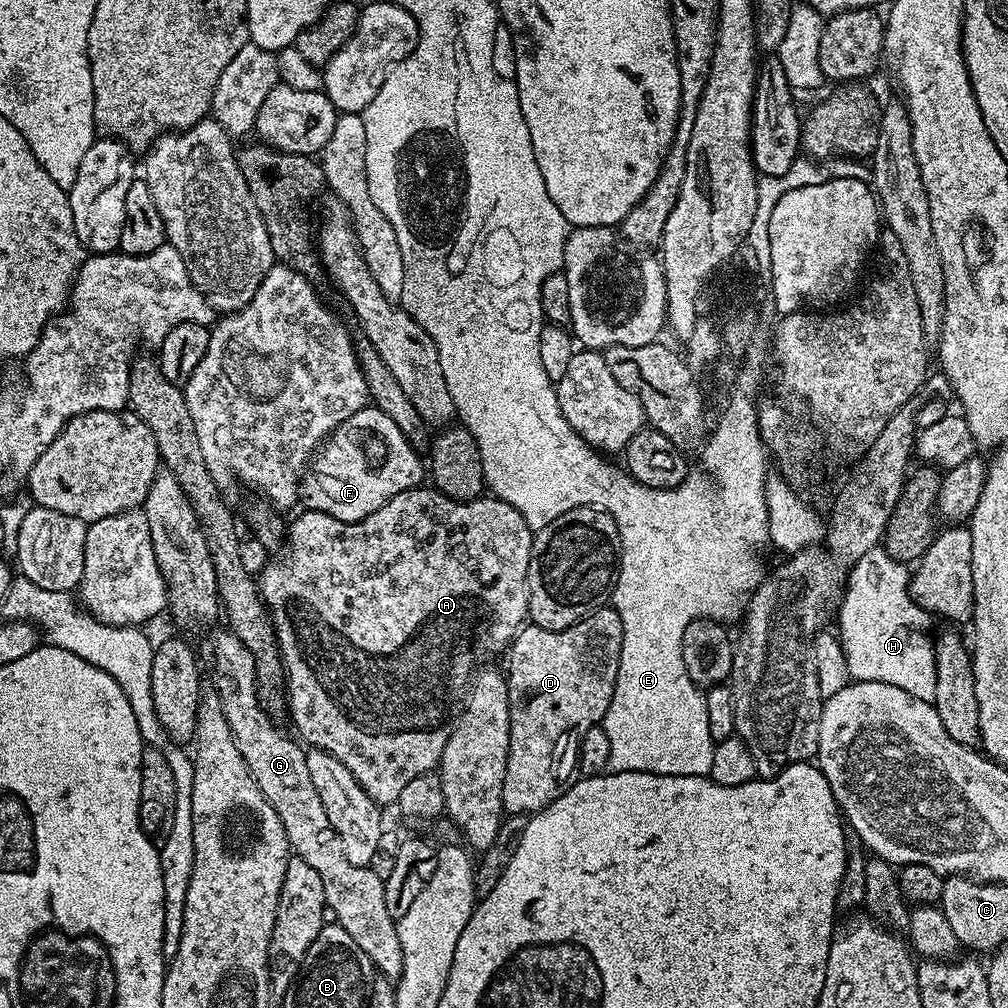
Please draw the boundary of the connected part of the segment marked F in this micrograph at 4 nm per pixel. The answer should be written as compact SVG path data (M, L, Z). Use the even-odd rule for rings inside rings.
M375 406L363 408L321 443L300 480L299 503L304 503L305 509L325 512L342 522L358 522L374 514L378 506L386 506L394 494L402 494L408 488L418 488L425 483L426 464L420 461L420 456L421 453L412 447L406 434L398 430L394 418L382 414L382 410ZM360 432L380 436L388 451L377 468L368 465L368 456L360 445Z

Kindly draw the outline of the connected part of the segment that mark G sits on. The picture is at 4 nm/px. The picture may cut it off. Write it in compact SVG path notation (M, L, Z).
M223 630L216 636L216 641L212 644L212 660L216 663L216 684L219 695L224 701L224 713L228 718L228 725L230 726L238 750L242 754L242 758L246 758L246 766L250 770L250 774L254 778L254 782L258 782L258 786L262 790L262 794L270 802L270 806L274 806L274 810L278 814L278 818L282 818L282 826L286 830L286 838L288 839L289 849L294 850L295 855L299 859L305 860L309 866L318 874L318 878L322 878L322 890L326 894L326 908L329 913L334 915L335 923L342 926L342 930L346 930L346 934L350 934L350 938L354 938L354 942L358 942L358 946L362 946L362 950L372 960L373 969L379 972L381 977L387 978L393 982L399 980L400 971L402 970L402 948L398 942L398 930L396 929L396 921L393 920L390 910L386 910L386 894L384 893L384 881L378 878L378 874L374 874L374 870L370 867L363 868L362 866L354 866L354 862L350 862L350 858L346 858L346 850L342 846L342 838L338 838L338 834L334 830L334 826L330 824L330 818L326 818L326 806L322 806L322 798L318 798L318 790L314 790L314 782L310 782L310 770L306 770L306 752L302 747L299 739L291 740L278 725L275 724L273 717L264 709L263 704L260 703L260 694L256 686L256 663L254 656L250 654L250 650L246 650L243 642L235 636L231 630Z

